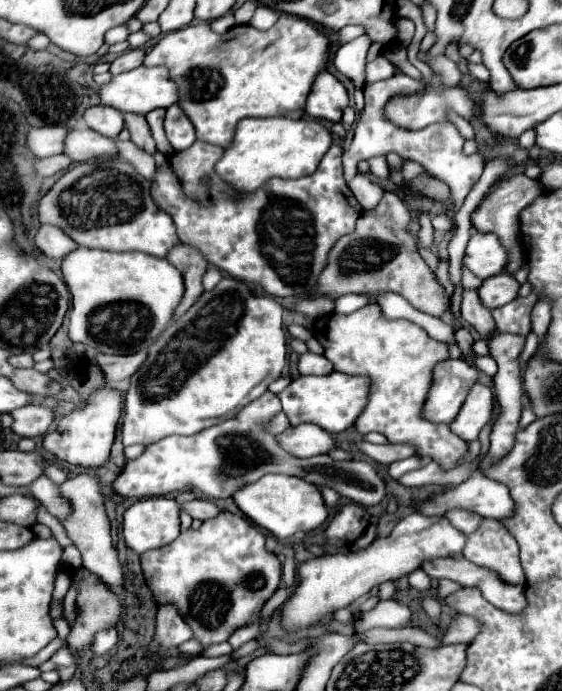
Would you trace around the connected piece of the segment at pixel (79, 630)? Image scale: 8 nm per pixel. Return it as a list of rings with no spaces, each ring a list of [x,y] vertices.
[[[67,569],[67,573],[75,579],[79,573],[83,573],[81,589],[77,595],[77,603],[81,607],[79,617],[75,619],[71,633],[67,637],[67,643],[81,653],[93,639],[93,633],[105,627],[115,627],[115,623],[121,619],[121,603],[119,597],[99,581],[97,575],[87,573],[85,569]]]

